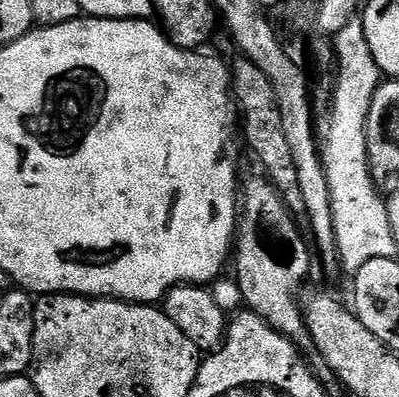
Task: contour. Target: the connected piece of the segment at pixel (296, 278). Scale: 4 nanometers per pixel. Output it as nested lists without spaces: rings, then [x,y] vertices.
[[[264,180],[250,181],[242,192],[242,211],[238,216],[238,235],[234,241],[234,279],[251,311],[293,344],[304,346],[310,340],[308,321],[302,300],[296,295],[303,290],[304,279],[312,272],[314,252],[309,241],[300,237],[296,220],[291,210],[280,201],[275,186]]]

